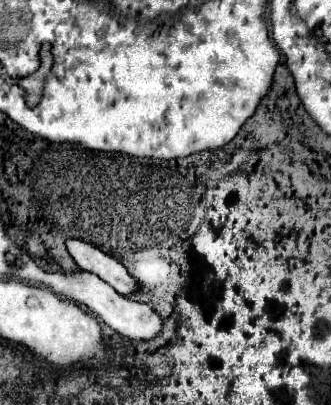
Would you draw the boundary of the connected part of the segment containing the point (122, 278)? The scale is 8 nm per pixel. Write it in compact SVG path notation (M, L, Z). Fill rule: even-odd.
M68 239L66 249L80 269L98 275L102 281L114 287L120 295L128 295L138 289L134 277L126 271L126 267L114 257L108 257L106 253L102 253L98 247L78 239Z

